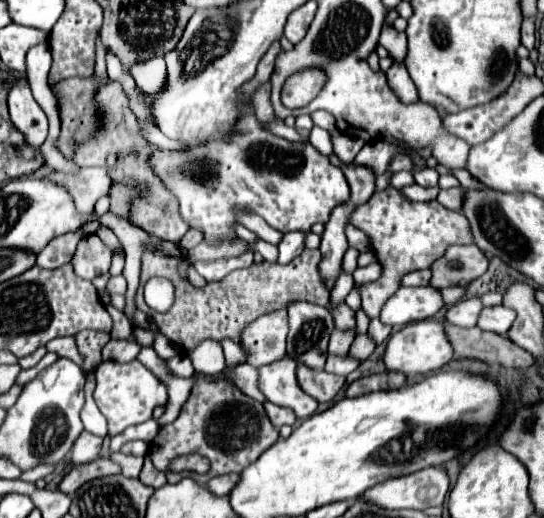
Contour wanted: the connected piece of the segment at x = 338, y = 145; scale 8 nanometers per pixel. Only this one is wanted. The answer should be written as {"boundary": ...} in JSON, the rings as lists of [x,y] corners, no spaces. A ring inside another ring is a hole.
{"boundary":[[[331,132],[331,140],[333,140],[333,150],[335,150],[335,154],[337,154],[343,162],[347,162],[347,164],[353,162],[355,156],[359,154],[359,150],[361,150],[361,138]]]}

